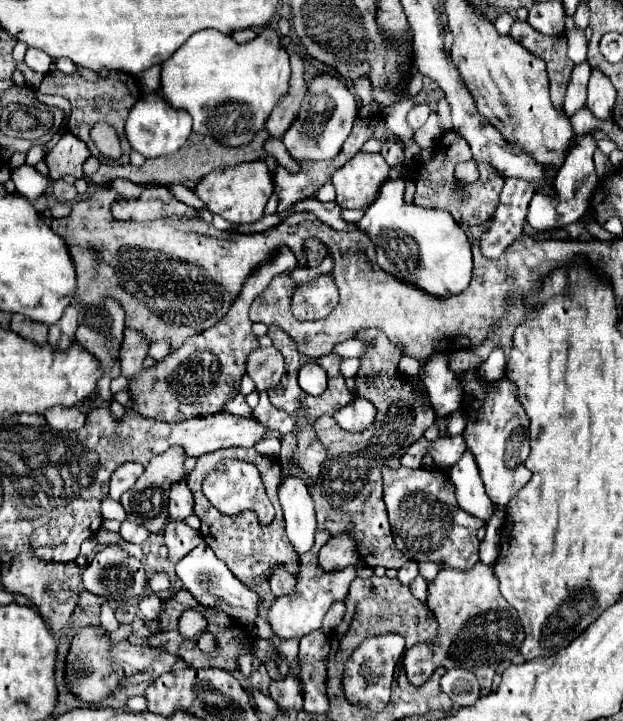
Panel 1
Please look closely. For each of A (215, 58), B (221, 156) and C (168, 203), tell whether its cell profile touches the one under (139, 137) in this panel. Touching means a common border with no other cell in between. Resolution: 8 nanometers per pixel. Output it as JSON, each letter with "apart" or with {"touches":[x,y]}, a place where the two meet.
{"A":{"touches":[178,107]},"B":{"touches":[174,152]},"C":"apart"}

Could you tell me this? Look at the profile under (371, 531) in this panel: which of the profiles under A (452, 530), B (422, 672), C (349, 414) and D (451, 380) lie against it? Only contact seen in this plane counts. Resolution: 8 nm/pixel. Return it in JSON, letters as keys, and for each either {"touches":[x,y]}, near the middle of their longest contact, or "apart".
{"A":{"touches":[387,511]},"B":"apart","C":{"touches":[367,427]},"D":{"touches":[428,399]}}

